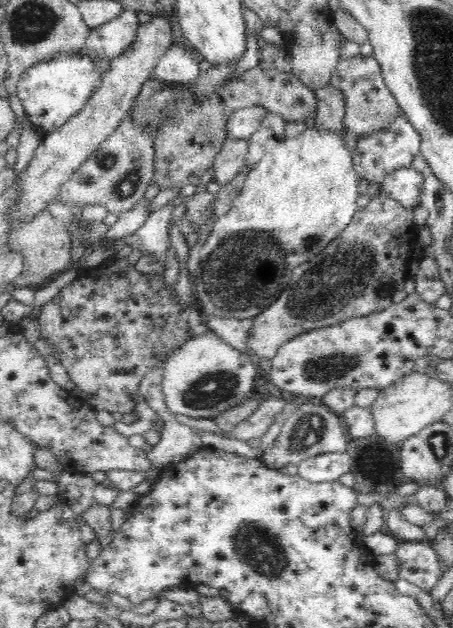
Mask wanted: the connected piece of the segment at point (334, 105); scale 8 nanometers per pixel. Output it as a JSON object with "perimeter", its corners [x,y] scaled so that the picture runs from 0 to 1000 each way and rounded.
{"perimeter":[[[731,132],[695,143],[702,153],[702,177],[695,185],[698,204],[753,217],[755,185],[762,178],[757,148]]]}

